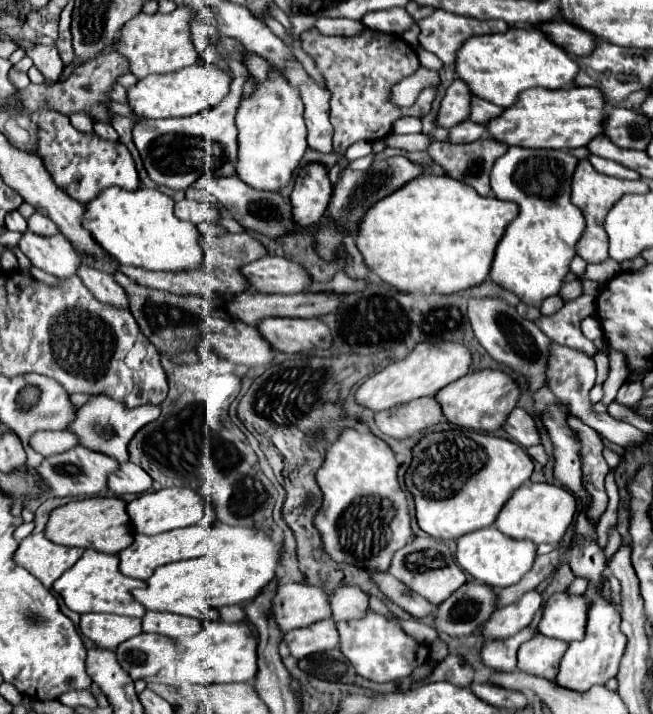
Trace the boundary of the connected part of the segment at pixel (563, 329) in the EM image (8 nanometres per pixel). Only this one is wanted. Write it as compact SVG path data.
M578 296L562 306L552 316L540 316L534 324L540 326L540 330L558 344L566 346L578 346L578 350L586 350L586 354L594 356L596 346L582 334L580 322L594 312L596 304L592 296Z

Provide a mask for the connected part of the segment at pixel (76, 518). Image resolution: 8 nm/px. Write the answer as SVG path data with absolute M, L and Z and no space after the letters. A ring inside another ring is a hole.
M84 498L84 500L72 500L56 510L52 510L48 526L46 526L46 538L58 544L76 546L76 548L92 548L106 554L118 554L130 542L134 542L134 528L126 512L126 502L122 498Z

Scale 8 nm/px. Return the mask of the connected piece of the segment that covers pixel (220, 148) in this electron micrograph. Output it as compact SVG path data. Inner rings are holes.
M228 62L236 80L232 92L214 108L206 108L190 118L166 118L166 120L142 120L132 128L134 144L142 156L148 176L158 186L168 186L172 190L186 190L202 174L212 176L234 176L234 156L238 150L234 116L240 106L244 76L248 74L240 62Z

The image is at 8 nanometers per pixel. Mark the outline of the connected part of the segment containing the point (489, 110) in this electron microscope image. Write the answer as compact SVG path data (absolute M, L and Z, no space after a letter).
M472 98L470 102L470 120L476 122L476 124L486 124L486 120L498 116L502 112L500 106L488 102L488 100L482 100L482 98Z

